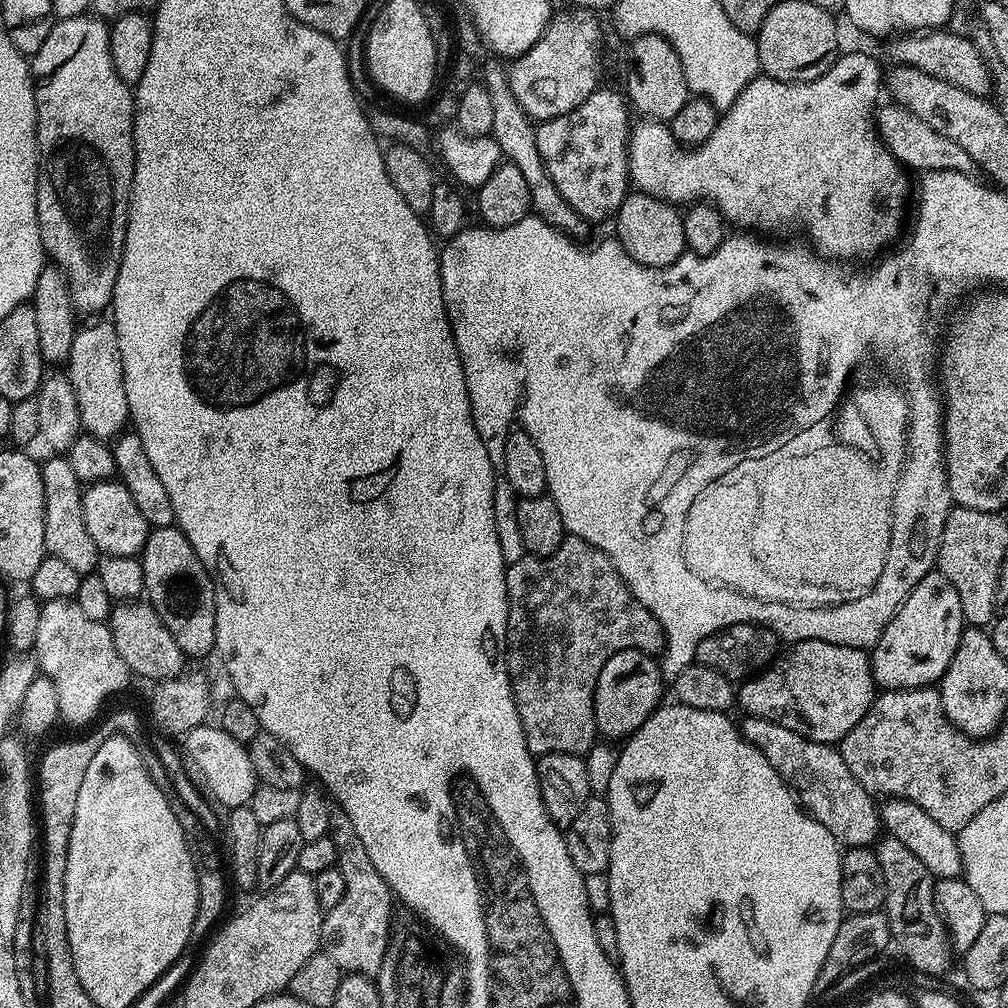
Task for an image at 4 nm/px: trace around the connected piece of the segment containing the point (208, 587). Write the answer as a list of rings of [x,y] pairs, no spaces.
[[[152,528],[138,559],[144,571],[147,603],[174,636],[185,657],[204,656],[216,647],[216,591],[206,566],[181,528]]]

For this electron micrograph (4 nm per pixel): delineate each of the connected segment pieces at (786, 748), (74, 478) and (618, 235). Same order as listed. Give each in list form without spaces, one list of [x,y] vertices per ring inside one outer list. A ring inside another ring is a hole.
[[[745,715],[743,719],[745,738],[764,755],[770,766],[774,766],[797,801],[810,809],[810,815],[826,826],[837,842],[848,848],[866,848],[877,843],[882,832],[877,801],[873,793],[866,791],[858,778],[850,774],[846,762],[842,762],[833,745],[808,740],[802,734],[794,734],[794,730],[786,730],[786,726],[778,726],[778,722],[770,722],[766,718]]]
[[[52,454],[48,461],[40,464],[42,488],[46,494],[46,538],[44,551],[54,558],[62,558],[62,562],[72,567],[80,576],[95,573],[96,564],[100,561],[101,551],[94,538],[90,538],[90,530],[86,530],[84,517],[84,488],[78,474],[74,474],[67,455]]]
[[[629,191],[622,206],[616,210],[614,217],[616,223],[615,239],[621,246],[642,266],[651,268],[665,268],[686,251],[686,234],[684,233],[684,218],[677,205],[669,204],[666,200],[659,200],[645,192]]]

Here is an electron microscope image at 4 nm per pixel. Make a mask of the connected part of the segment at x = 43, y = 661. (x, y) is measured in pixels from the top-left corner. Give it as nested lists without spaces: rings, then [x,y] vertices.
[[[71,599],[47,600],[40,609],[34,659],[57,691],[59,719],[68,724],[88,724],[111,696],[128,684],[130,671],[115,649],[109,625],[86,618]]]

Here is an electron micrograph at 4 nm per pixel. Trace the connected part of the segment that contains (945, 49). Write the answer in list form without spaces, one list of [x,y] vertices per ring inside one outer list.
[[[921,30],[911,34],[901,34],[891,41],[888,52],[896,64],[905,64],[911,68],[922,70],[926,74],[934,74],[934,78],[942,78],[942,82],[950,82],[950,86],[958,86],[975,96],[987,97],[993,91],[992,68],[983,60],[981,49],[971,39],[959,36],[949,30]]]

